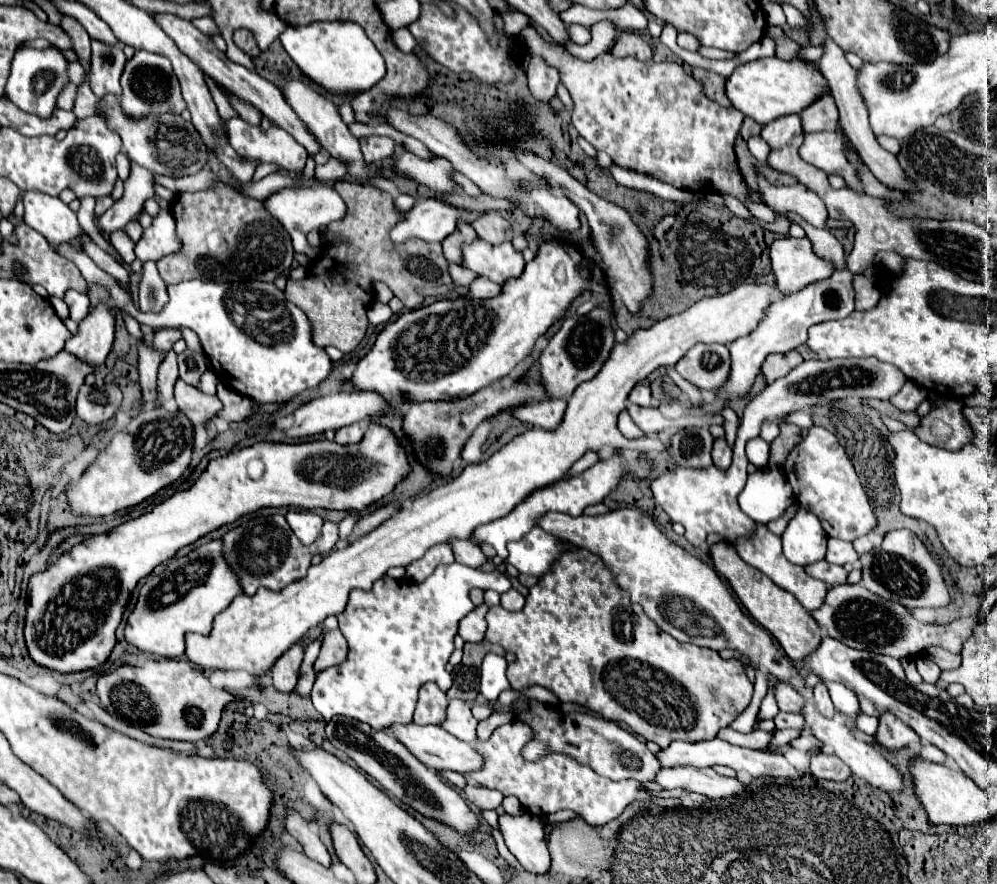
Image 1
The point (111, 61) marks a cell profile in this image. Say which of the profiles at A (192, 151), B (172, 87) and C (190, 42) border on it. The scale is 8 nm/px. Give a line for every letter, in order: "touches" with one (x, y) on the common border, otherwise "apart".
A: touches (112, 94)
B: touches (119, 80)
C: apart

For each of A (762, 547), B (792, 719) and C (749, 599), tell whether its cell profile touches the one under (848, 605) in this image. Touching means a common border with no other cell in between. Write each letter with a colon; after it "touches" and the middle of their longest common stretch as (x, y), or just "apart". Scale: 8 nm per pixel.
A: touches (824, 600)
B: apart
C: touches (817, 623)

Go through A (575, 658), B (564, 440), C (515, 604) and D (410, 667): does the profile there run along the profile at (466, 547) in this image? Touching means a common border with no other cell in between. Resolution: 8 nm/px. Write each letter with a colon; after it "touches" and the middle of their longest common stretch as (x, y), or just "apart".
A: apart
B: touches (458, 538)
C: apart
D: touches (467, 565)

